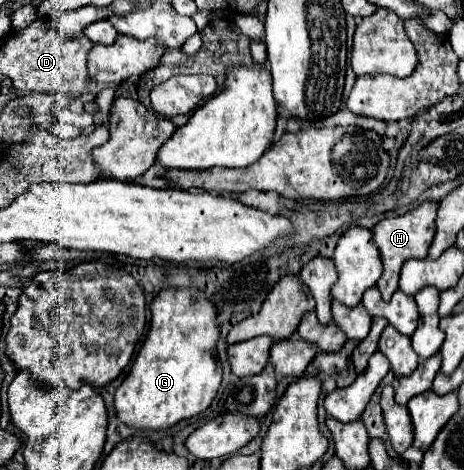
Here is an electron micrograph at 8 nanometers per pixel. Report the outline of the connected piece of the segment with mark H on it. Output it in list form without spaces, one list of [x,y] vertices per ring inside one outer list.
[[[424,202],[422,206],[418,206],[416,210],[398,216],[398,218],[386,218],[380,220],[374,226],[374,244],[380,250],[382,256],[382,278],[378,280],[378,290],[382,294],[382,298],[388,302],[392,298],[392,294],[398,290],[398,276],[400,276],[400,268],[406,260],[410,258],[426,258],[426,250],[434,238],[434,218],[436,218],[436,202]]]

